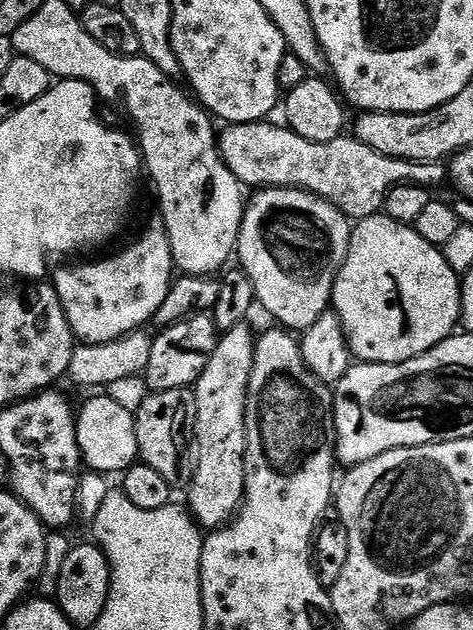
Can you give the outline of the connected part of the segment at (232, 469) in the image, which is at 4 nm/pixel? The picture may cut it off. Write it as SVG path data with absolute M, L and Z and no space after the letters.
M246 324L235 325L226 330L220 336L215 344L213 355L207 359L207 370L201 374L199 380L193 386L195 402L197 403L197 419L195 420L195 435L193 438L193 476L190 478L187 489L186 508L192 517L195 518L195 524L207 531L214 531L223 528L238 513L240 505L243 503L243 492L245 492L245 451L247 450L247 432L245 431L245 407L247 406L247 392L249 391L249 371L253 371L253 355L255 354L256 334L247 330Z

